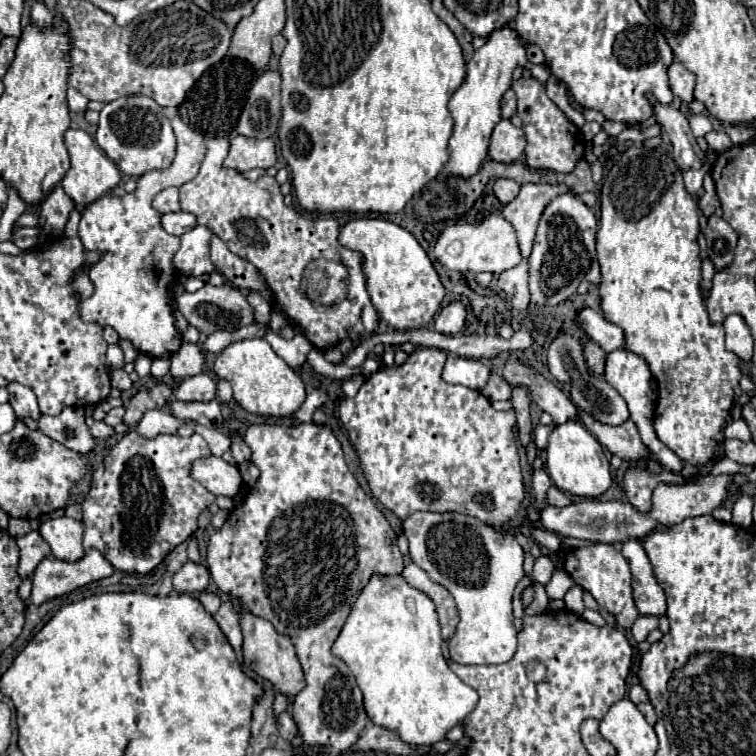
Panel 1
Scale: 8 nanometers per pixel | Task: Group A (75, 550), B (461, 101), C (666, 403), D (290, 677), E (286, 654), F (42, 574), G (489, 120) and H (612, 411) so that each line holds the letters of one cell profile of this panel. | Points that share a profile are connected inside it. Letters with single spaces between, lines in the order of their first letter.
A
B G
C
D E
F
H

